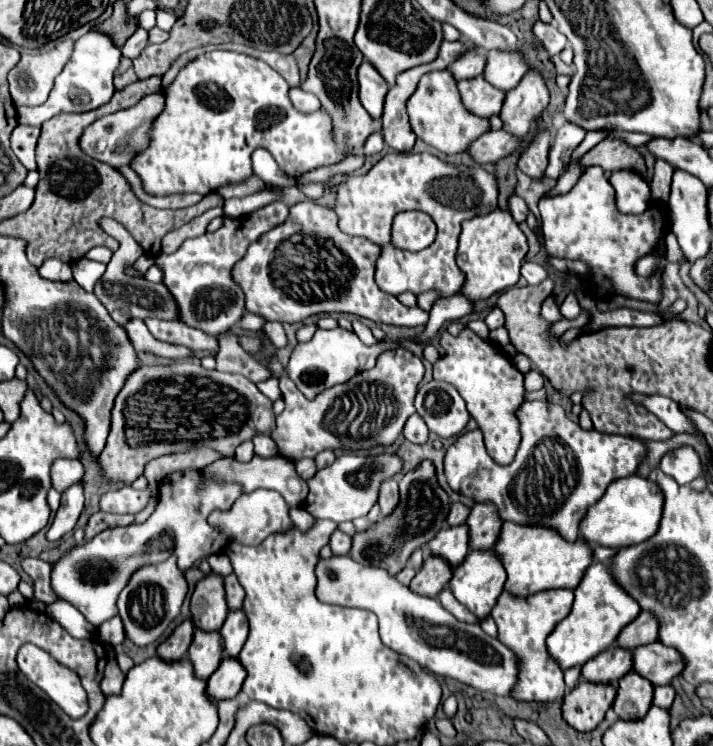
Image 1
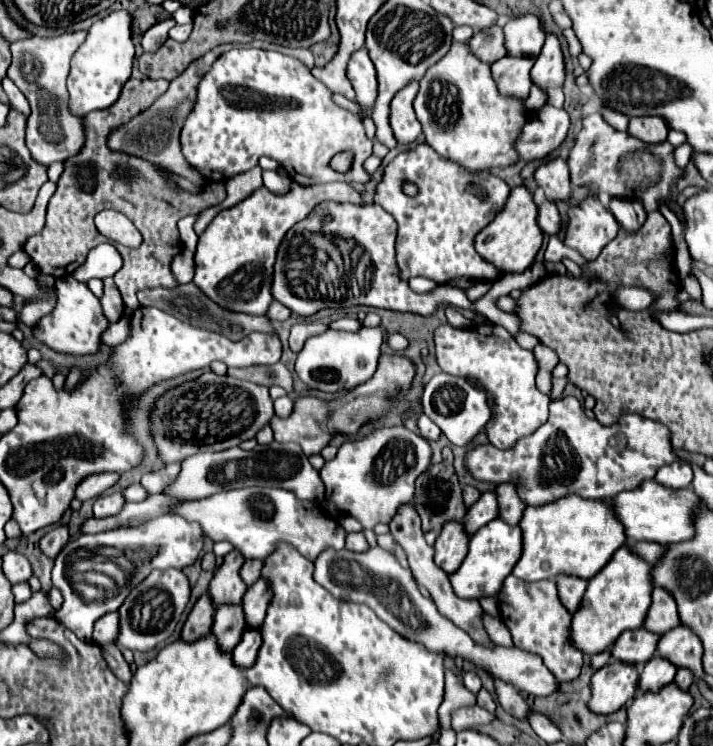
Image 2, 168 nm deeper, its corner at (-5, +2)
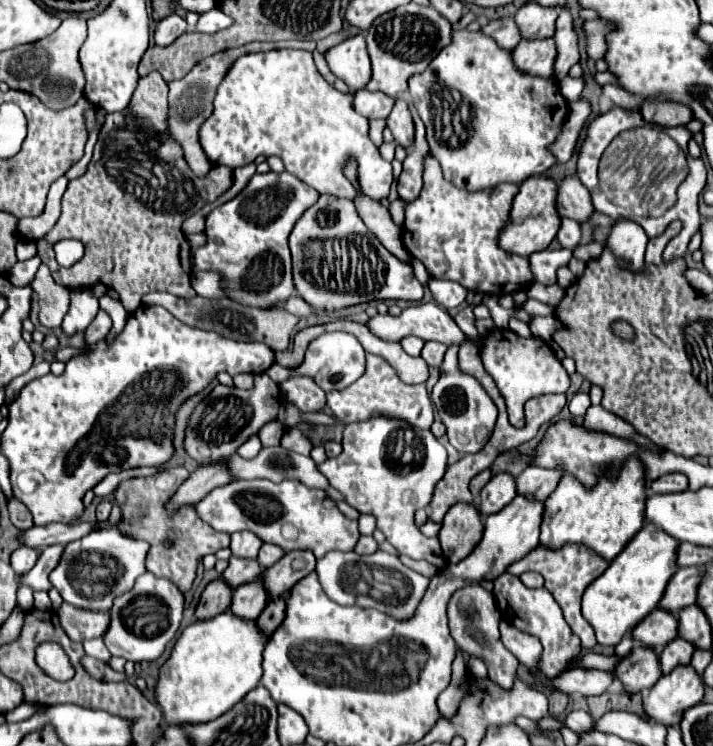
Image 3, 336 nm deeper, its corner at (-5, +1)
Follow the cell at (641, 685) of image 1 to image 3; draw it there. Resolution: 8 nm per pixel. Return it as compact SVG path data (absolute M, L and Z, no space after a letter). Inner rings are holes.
M677 637L673 639L673 643L669 643L669 647L665 647L659 655L659 665L661 665L661 673L669 675L675 667L681 665L689 665L689 659L693 655L693 645L687 643L685 639Z

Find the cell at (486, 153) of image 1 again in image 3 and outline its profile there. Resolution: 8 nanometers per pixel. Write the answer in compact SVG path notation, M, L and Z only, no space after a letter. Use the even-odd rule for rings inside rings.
M579 99L579 101L569 105L569 113L565 117L565 123L563 123L555 143L549 145L549 153L557 159L557 163L569 161L569 157L571 157L571 153L575 149L575 143L579 139L579 133L581 133L583 125L585 125L589 113L591 113L591 107L583 99Z

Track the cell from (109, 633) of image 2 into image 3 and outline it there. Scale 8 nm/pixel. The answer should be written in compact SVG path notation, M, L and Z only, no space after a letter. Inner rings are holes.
M69 603L61 605L57 611L63 629L73 641L85 641L85 639L95 639L103 637L105 631L109 629L109 613L101 611L77 611L77 607L69 607Z

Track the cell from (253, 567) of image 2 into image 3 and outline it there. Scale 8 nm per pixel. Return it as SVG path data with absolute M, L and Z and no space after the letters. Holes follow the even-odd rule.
M265 543L265 545L261 545L261 549L259 549L257 561L259 561L259 565L265 569L265 567L271 567L273 563L277 563L283 555L285 555L285 553L281 553L279 547L273 547L273 545Z

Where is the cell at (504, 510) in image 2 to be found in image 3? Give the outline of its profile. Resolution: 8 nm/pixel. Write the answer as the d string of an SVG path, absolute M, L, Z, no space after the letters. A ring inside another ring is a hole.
M527 467L515 477L517 483L517 495L523 495L527 499L545 501L553 489L557 487L561 479L561 471L549 471L541 467Z

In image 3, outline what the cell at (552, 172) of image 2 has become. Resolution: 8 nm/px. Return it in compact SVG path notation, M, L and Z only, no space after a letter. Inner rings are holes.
M575 175L559 181L555 201L557 201L557 211L561 217L569 217L579 223L587 221L589 215L593 213L591 195Z

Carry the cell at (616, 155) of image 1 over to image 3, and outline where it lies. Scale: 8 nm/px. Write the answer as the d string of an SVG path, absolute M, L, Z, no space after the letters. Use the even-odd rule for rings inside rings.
M643 103L641 117L645 123L661 127L679 127L691 121L689 107L681 107L677 103Z

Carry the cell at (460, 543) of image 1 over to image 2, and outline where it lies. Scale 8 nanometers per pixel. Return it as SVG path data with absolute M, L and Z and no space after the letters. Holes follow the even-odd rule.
M485 492L481 494L481 498L467 510L465 518L463 518L463 526L467 530L467 534L475 534L481 526L485 526L487 522L491 522L493 518L499 516L499 506L497 506L497 492Z

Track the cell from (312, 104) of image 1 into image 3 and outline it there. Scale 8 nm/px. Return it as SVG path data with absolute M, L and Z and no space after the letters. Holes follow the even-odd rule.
M367 89L355 91L353 93L353 107L359 115L367 117L367 119L385 119L389 115L389 111L393 109L393 99L389 99L387 95L381 93L371 93Z

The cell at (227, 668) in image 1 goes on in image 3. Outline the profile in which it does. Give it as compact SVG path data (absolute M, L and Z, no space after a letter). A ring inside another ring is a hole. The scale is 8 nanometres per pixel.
M285 597L271 599L257 617L257 627L265 637L271 637L271 633L281 625L283 617L285 617Z

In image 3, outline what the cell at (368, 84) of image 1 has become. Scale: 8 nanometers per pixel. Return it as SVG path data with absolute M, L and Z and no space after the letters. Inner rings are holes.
M351 37L337 47L329 49L325 55L329 69L343 79L353 91L365 89L371 79L371 61L365 47L365 37Z

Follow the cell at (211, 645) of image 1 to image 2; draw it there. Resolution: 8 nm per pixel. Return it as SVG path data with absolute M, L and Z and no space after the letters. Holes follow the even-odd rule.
M223 604L215 612L215 622L211 632L217 636L217 642L223 650L233 650L241 640L245 630L245 612L241 604Z

